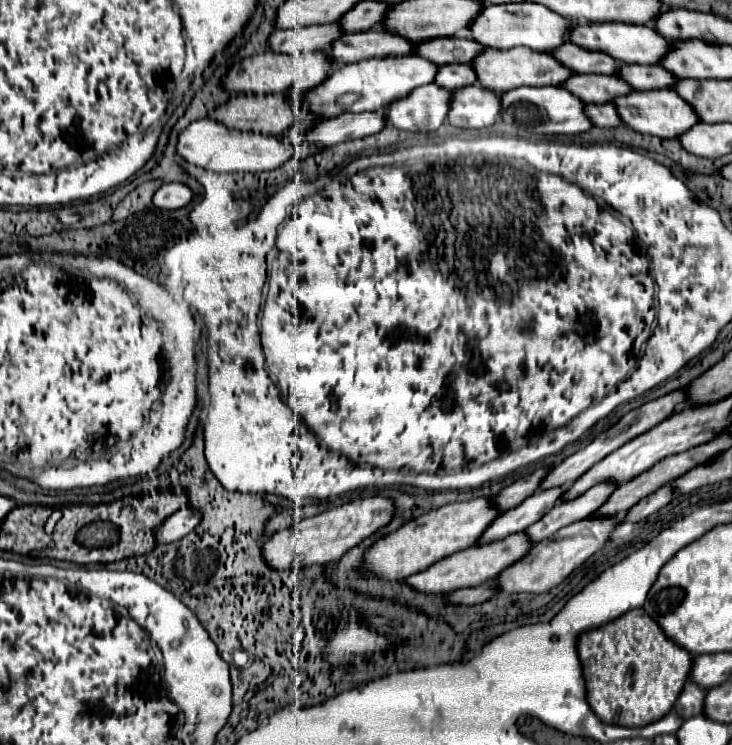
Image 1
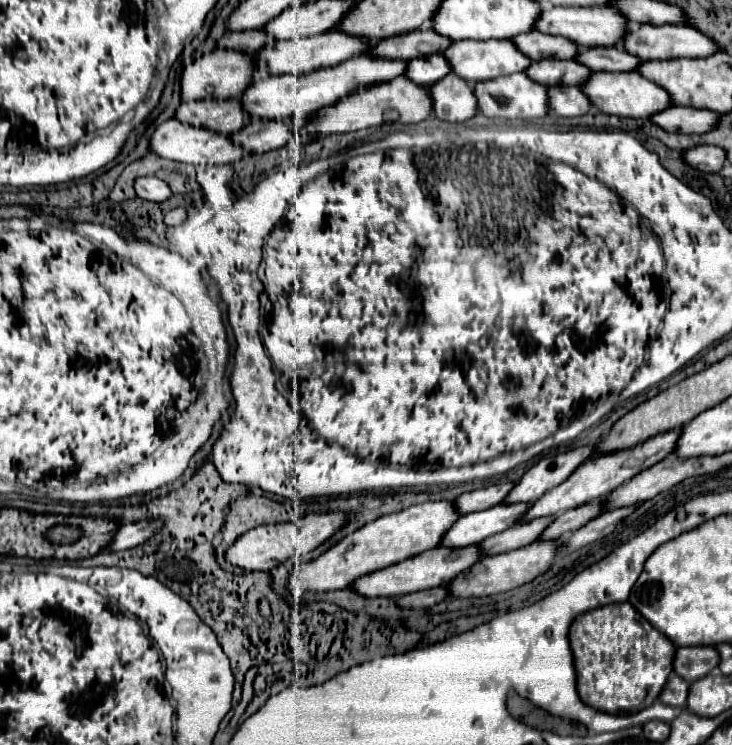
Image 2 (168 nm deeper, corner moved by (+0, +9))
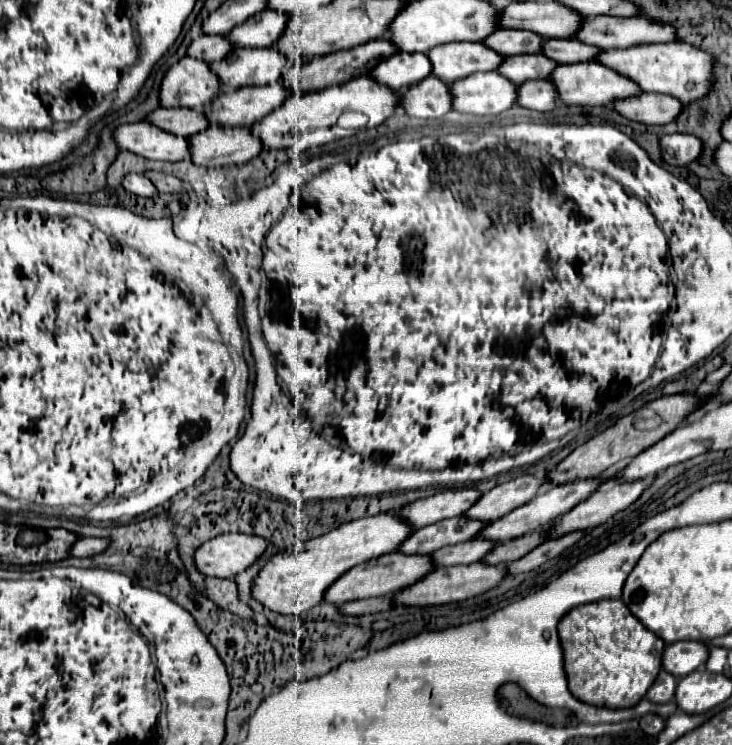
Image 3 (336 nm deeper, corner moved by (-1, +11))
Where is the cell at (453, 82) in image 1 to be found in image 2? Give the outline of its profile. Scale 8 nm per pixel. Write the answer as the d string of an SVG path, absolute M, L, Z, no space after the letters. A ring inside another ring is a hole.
M430 54L424 58L414 58L406 62L404 76L418 86L432 86L450 72L450 66L444 62L442 54Z

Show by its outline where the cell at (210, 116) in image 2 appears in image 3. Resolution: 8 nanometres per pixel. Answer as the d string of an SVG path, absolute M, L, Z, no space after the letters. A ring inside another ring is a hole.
M163 106L149 114L147 122L163 128L165 132L185 138L195 136L211 126L209 118L203 112L197 112L193 108L163 108Z

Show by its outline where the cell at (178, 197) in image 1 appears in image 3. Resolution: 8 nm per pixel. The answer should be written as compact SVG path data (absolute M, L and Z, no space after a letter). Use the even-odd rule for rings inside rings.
M127 174L127 176L123 178L123 186L125 186L125 190L129 190L131 194L143 196L143 198L149 198L149 196L153 196L153 194L157 192L155 184L153 184L147 176L143 176L143 174Z

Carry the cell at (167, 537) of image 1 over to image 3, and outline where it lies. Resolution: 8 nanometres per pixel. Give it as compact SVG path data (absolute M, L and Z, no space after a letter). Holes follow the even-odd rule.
M79 538L75 546L71 548L71 556L85 558L85 556L97 556L109 548L109 540L105 538Z

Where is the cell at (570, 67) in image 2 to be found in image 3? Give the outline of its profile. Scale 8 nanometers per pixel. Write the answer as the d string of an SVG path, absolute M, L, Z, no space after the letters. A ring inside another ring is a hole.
M521 54L505 58L499 72L515 84L523 84L525 80L549 80L555 68L557 62L541 54Z

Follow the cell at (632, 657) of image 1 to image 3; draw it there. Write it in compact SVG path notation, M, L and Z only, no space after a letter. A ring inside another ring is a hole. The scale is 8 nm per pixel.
M599 600L573 608L559 622L559 638L565 654L565 672L569 680L569 690L575 698L585 704L605 706L605 708L629 708L645 698L653 680L661 672L661 656L665 642L643 628L643 624L625 608L621 600Z

